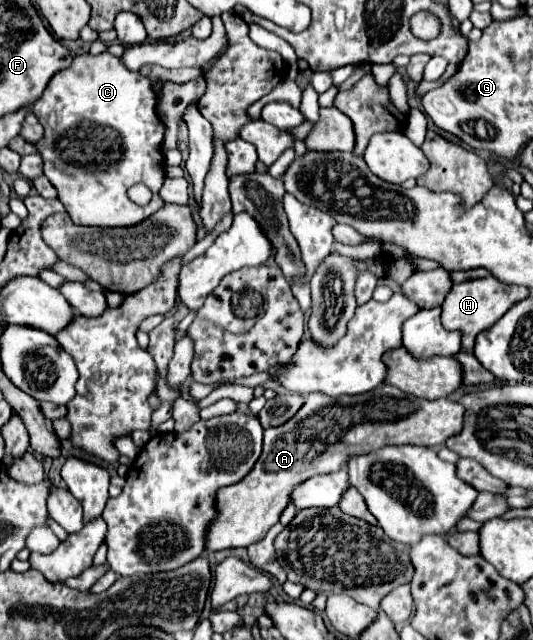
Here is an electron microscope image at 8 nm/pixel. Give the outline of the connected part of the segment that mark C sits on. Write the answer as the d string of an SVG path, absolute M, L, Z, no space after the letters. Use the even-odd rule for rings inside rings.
M110 53L80 55L68 69L52 77L52 83L48 83L46 91L34 103L32 111L44 127L44 137L40 143L36 143L38 153L44 159L44 175L58 191L58 199L76 225L134 227L134 223L142 223L148 219L148 215L154 215L160 207L164 207L158 191L166 177L162 155L162 139L166 127L156 115L156 95L150 89L150 81L146 77L128 71L120 59ZM136 183L144 183L152 191L152 199L144 207L134 205L126 195L128 187Z

